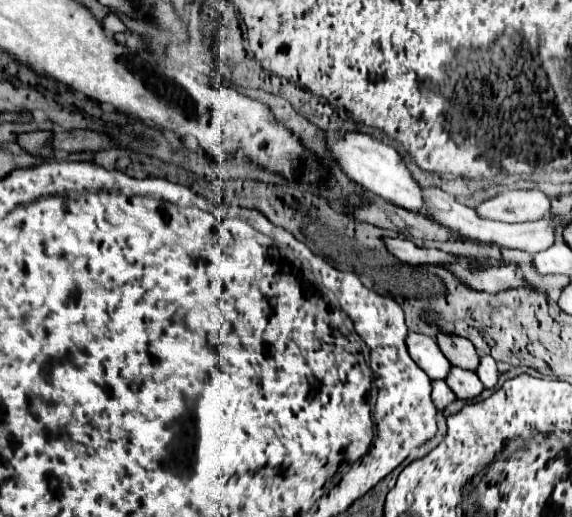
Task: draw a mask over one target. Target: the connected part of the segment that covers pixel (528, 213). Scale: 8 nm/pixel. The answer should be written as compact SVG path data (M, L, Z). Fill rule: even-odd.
M536 189L506 191L478 205L476 211L482 217L502 223L526 223L550 213L550 197Z

